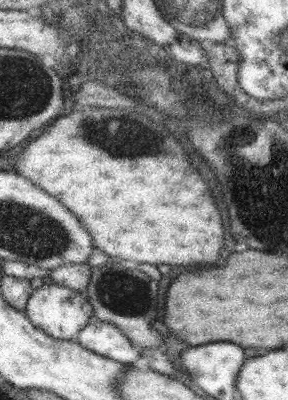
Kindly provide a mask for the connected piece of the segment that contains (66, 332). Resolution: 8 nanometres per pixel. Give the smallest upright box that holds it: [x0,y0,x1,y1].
[23,283,93,341]

